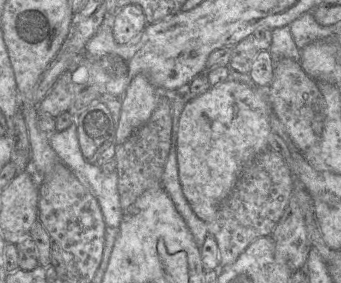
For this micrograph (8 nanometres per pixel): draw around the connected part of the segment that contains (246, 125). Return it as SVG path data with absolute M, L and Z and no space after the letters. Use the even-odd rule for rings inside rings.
M232 79L187 99L179 119L179 179L190 207L205 223L214 219L247 166L269 147L272 111L268 86L247 85Z

